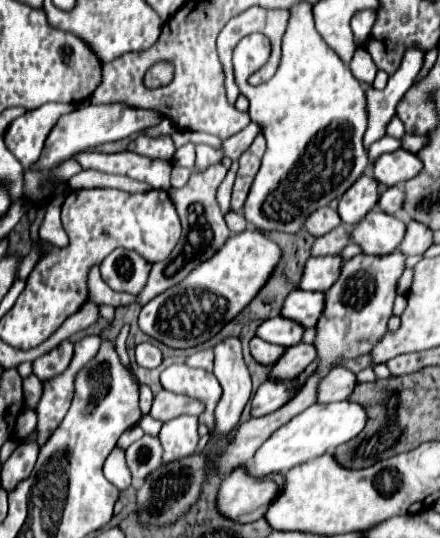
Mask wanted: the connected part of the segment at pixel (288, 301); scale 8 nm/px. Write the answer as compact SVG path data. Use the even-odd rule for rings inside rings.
M295 290L285 298L279 314L287 320L301 324L303 328L313 328L321 312L323 312L323 294L321 292Z

